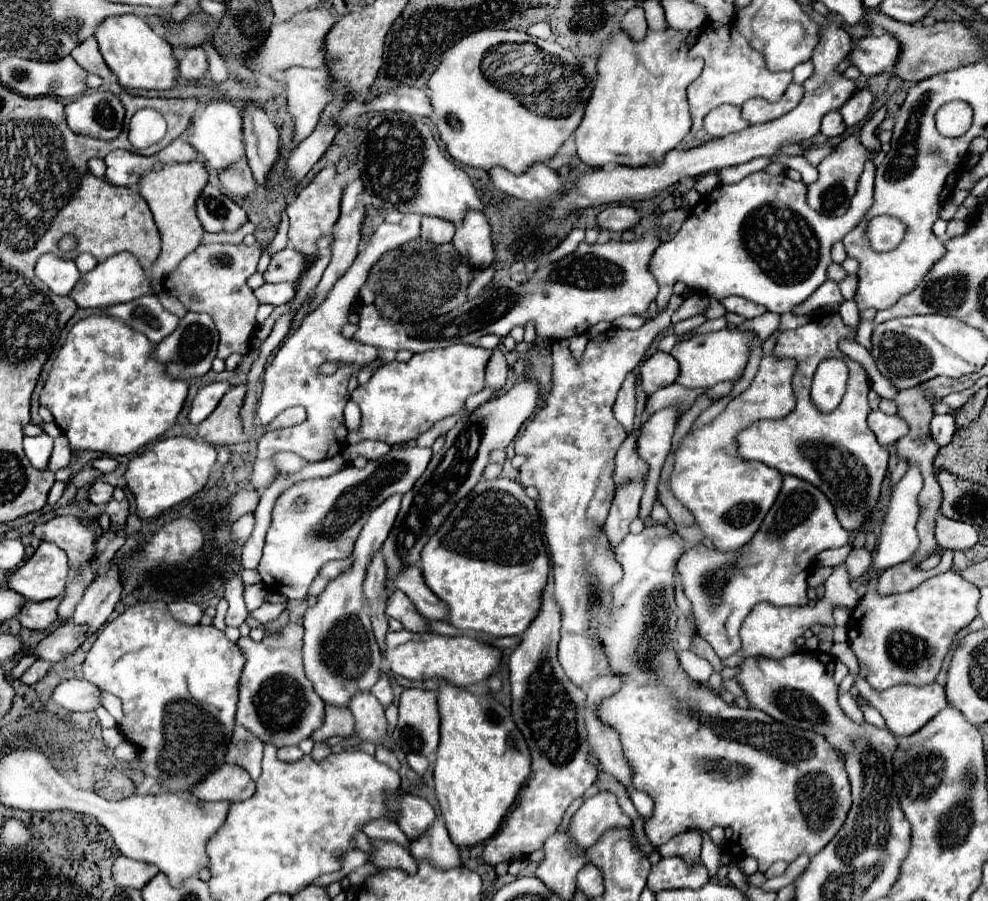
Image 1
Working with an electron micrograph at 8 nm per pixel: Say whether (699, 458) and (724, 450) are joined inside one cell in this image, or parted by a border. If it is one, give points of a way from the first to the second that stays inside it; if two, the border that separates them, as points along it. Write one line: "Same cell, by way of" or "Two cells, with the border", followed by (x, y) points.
Same cell, by way of (711, 461)

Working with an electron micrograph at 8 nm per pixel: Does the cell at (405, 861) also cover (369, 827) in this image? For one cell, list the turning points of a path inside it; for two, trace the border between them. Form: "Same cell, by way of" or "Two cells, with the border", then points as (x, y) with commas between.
Two cells, with the border (372, 840), (397, 842), (398, 844), (404, 846), (405, 849), (409, 849)

